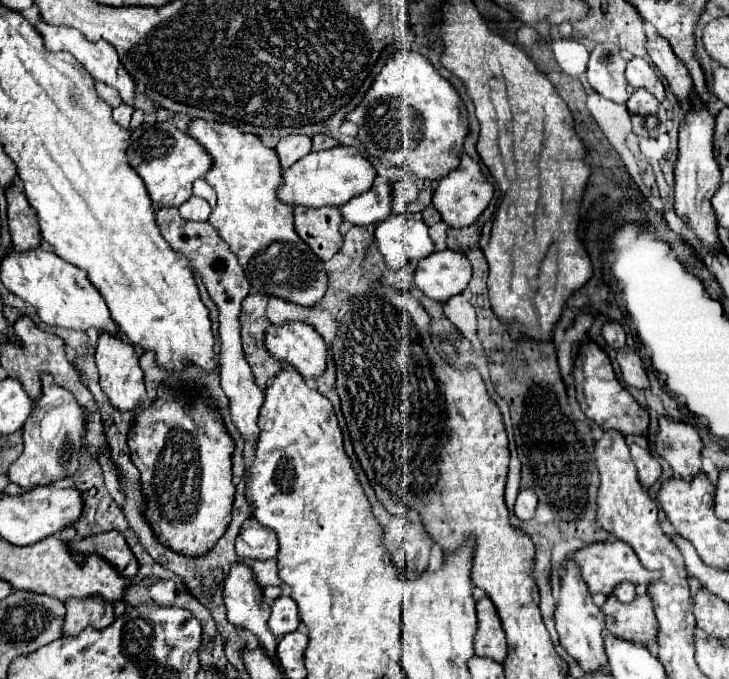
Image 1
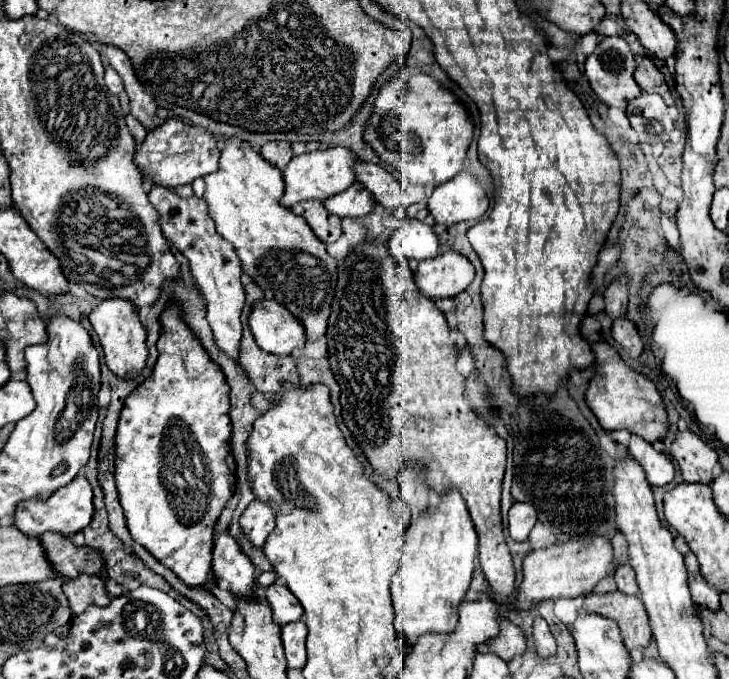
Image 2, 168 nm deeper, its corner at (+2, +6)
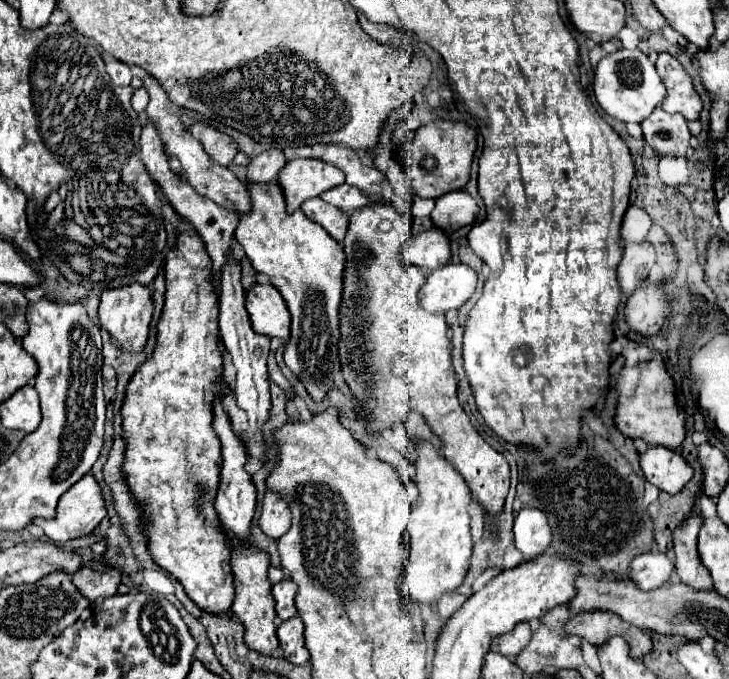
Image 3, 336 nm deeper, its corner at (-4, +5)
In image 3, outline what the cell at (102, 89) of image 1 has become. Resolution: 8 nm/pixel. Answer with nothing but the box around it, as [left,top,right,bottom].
[106,59,132,85]

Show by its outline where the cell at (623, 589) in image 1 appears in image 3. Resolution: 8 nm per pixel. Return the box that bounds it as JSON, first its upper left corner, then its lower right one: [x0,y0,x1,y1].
[630,553,674,591]

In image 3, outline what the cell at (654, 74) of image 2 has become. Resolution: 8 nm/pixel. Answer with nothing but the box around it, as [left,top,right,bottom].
[656,53,702,121]

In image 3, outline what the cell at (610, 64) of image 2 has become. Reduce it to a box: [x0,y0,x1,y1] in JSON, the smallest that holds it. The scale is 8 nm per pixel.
[594,49,666,123]

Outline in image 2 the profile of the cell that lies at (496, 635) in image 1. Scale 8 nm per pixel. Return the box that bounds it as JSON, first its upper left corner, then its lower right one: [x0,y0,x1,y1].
[476,618,526,662]

